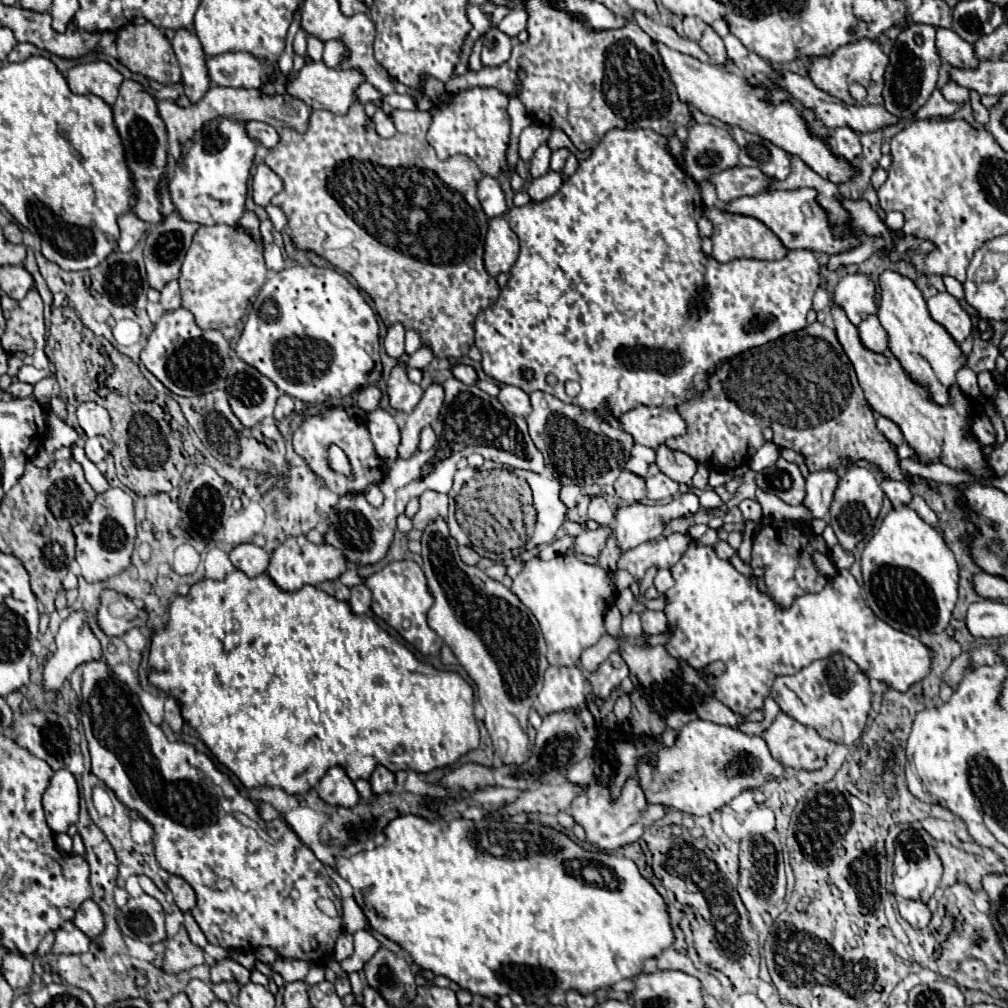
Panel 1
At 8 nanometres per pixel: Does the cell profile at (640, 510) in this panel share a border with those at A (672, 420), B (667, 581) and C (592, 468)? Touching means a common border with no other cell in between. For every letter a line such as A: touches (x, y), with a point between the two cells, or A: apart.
A: apart
B: apart
C: apart

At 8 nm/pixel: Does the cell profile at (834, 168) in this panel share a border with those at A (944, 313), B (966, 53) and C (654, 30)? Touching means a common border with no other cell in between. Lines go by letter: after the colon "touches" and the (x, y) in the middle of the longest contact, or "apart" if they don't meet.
A: apart
B: apart
C: touches (680, 52)

